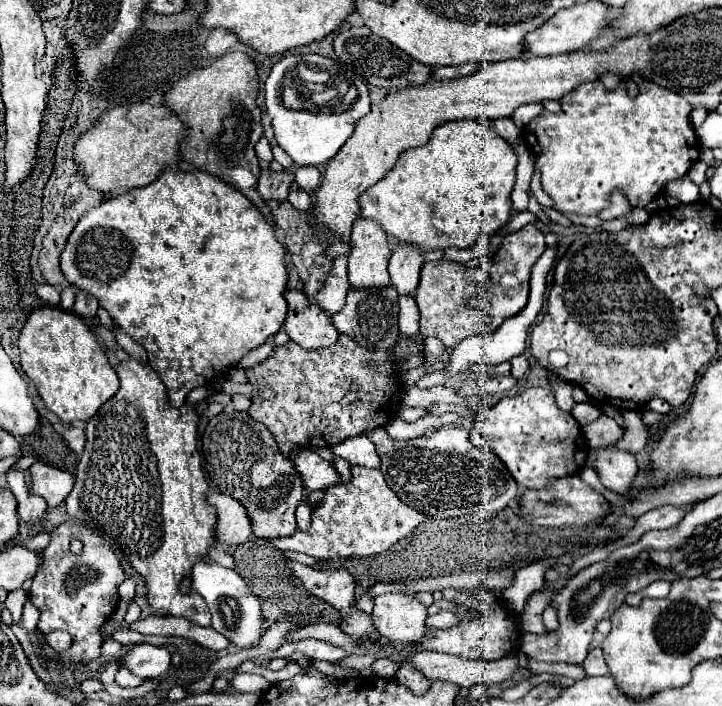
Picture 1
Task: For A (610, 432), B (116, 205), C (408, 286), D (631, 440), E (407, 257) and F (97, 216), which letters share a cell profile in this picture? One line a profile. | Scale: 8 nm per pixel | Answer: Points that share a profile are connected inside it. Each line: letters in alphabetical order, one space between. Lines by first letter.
A
B F
C E
D

